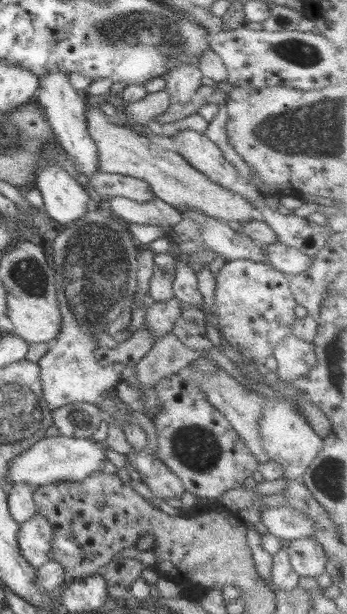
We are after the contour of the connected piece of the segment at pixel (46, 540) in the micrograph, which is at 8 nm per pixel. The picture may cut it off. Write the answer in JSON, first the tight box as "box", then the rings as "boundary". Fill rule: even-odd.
{"box":[17,513,53,569],"boundary":[[[35,513],[33,517],[19,526],[17,545],[20,556],[34,569],[45,565],[53,539],[53,532],[41,515]]]}

